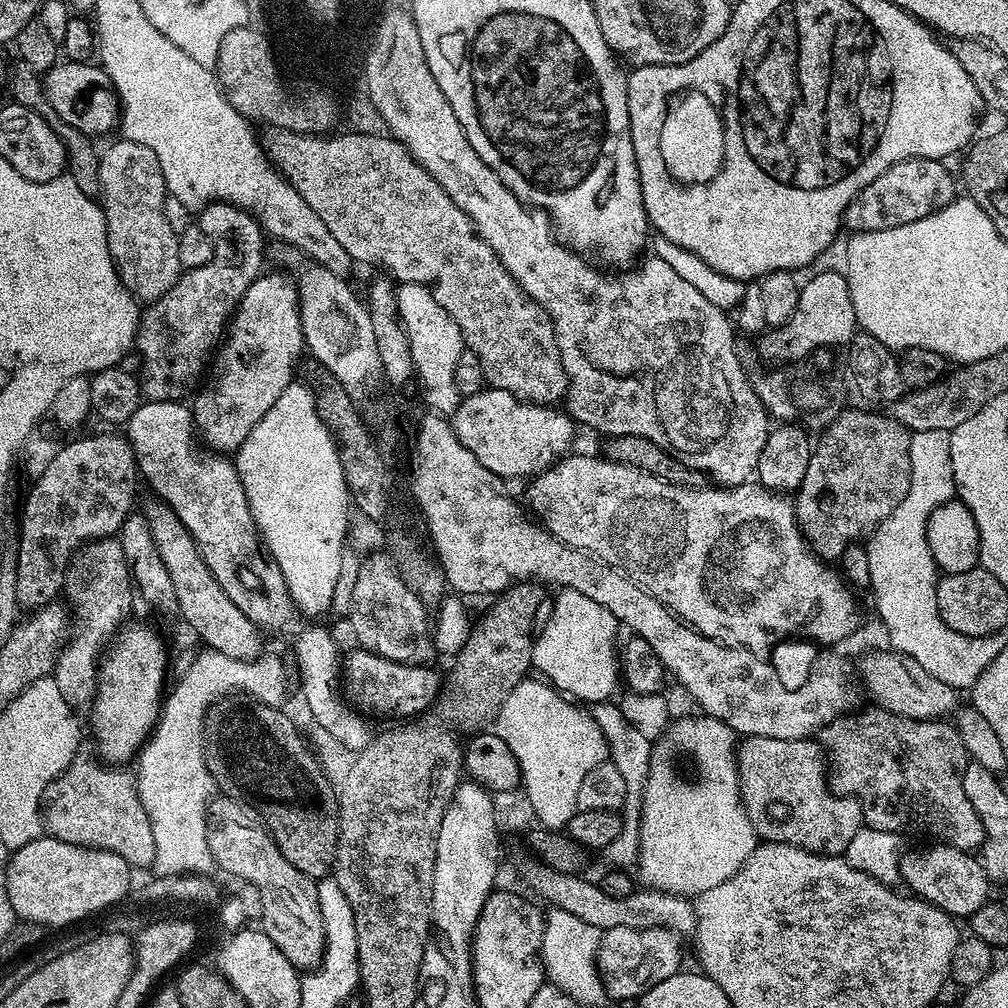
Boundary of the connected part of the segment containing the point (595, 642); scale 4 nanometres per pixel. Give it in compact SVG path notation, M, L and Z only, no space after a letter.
M569 588L555 593L552 613L544 624L544 629L535 633L532 641L532 668L540 671L554 687L576 700L589 700L596 704L599 700L615 697L618 684L618 622L598 602L578 594Z

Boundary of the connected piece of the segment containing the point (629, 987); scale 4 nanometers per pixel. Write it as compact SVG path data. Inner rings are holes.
M614 926L603 929L596 951L598 967L602 973L604 990L616 1000L632 1000L644 995L658 982L681 971L680 940L669 928L631 928Z

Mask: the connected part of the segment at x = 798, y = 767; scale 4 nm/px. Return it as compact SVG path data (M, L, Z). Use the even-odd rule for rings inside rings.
M743 737L736 750L736 769L740 779L740 800L761 841L798 846L823 856L840 856L850 846L854 834L865 827L864 811L855 796L840 796L832 791L826 775L826 753L815 739Z

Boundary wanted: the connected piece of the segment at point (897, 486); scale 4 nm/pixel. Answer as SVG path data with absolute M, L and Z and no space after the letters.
M847 408L838 412L819 433L820 441L815 441L810 466L806 466L806 478L802 478L794 493L796 521L804 539L817 556L828 562L839 558L851 544L867 541L877 526L892 513L894 506L906 498L906 490L910 490L912 433L898 423L895 415L883 416L880 410L863 412L860 408Z

